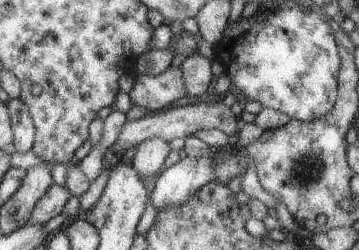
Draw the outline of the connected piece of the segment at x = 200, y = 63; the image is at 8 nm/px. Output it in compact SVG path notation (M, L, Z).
M194 51L182 61L180 69L182 71L182 79L184 79L186 96L198 97L208 89L208 85L212 83L210 64L213 59L215 59L214 56L212 59L208 59L198 51Z

